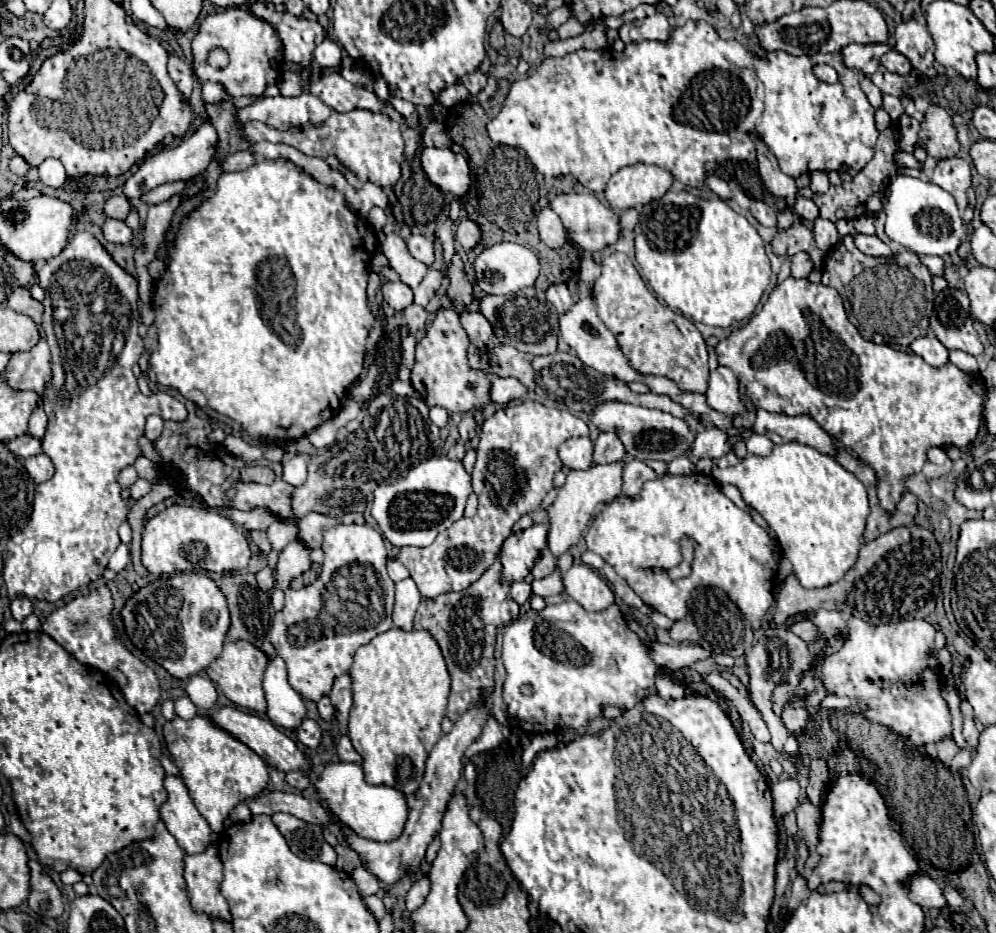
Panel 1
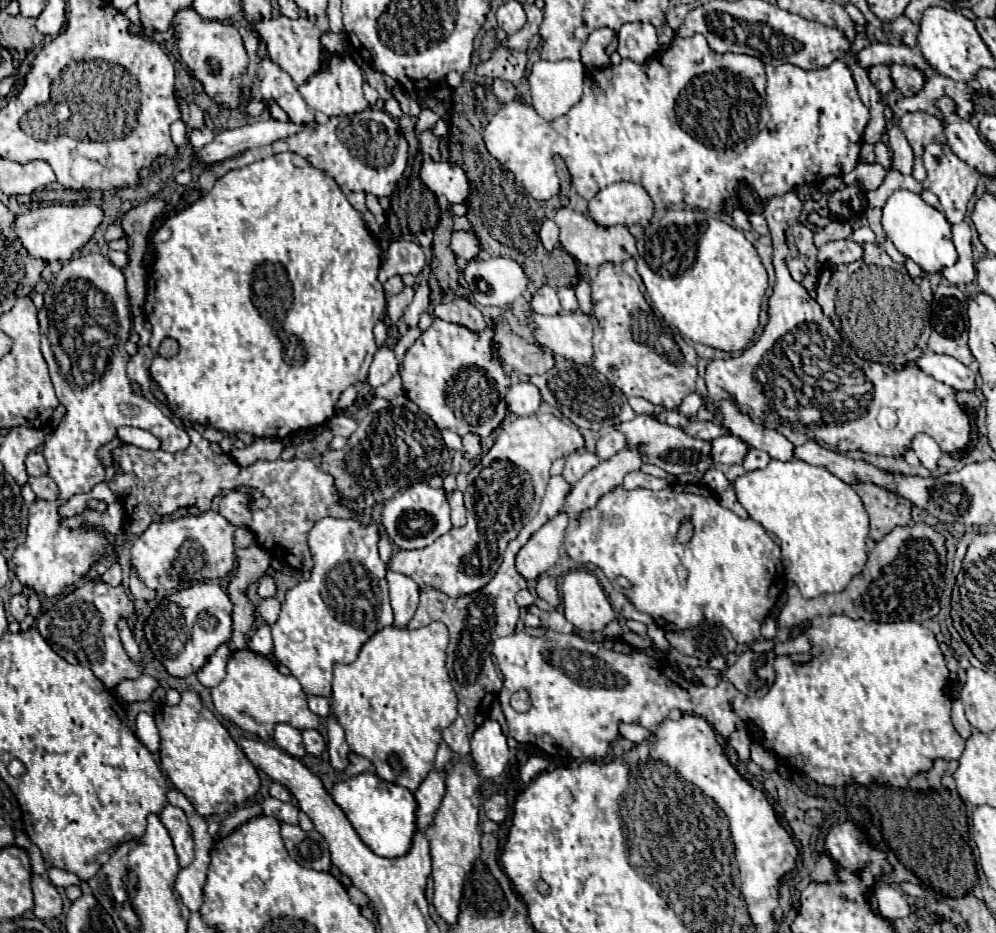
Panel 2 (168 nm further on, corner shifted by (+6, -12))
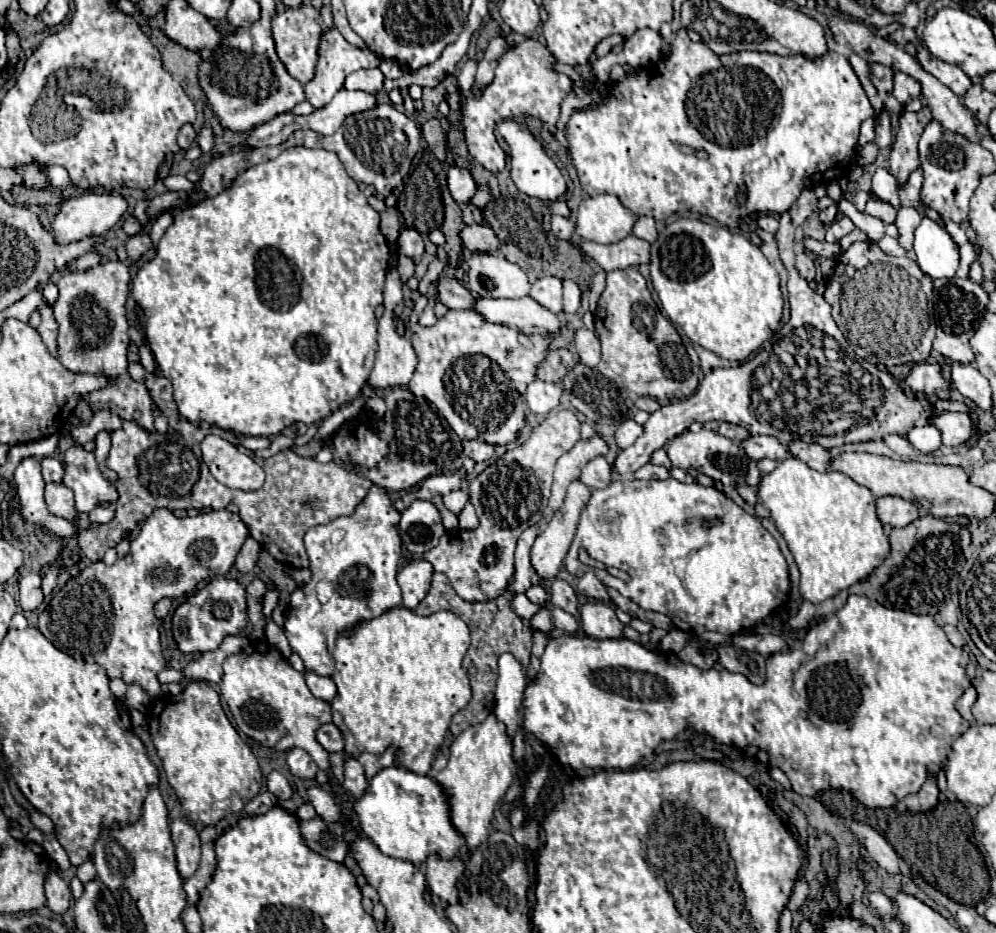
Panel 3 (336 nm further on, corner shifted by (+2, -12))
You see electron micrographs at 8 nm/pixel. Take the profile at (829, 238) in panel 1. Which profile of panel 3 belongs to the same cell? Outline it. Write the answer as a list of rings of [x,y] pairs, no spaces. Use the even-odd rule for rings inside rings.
[[[838,216],[832,224],[830,224],[830,228],[828,228],[828,232],[826,232],[826,240],[828,242],[840,242],[846,234],[850,234],[854,230],[854,224],[852,224],[852,220],[850,218],[846,218],[846,216]]]

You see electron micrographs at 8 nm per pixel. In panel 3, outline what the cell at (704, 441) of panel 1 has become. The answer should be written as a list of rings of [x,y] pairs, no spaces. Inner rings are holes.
[[[750,436],[742,442],[738,442],[742,446],[742,450],[746,452],[748,458],[752,460],[762,460],[762,458],[770,458],[770,460],[784,460],[788,458],[788,450],[784,444],[780,444],[774,436]]]

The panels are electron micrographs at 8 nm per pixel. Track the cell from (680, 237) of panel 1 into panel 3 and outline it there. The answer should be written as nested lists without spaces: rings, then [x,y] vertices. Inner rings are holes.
[[[678,218],[658,234],[656,242],[650,248],[650,256],[650,276],[662,307],[672,324],[682,328],[692,342],[726,360],[744,362],[756,354],[766,340],[772,338],[782,316],[780,278],[760,248],[752,244],[747,236],[730,232],[720,224],[710,224],[694,218]]]

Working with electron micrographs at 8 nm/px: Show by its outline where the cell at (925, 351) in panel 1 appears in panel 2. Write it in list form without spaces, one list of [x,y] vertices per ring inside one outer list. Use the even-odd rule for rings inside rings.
[[[926,350],[922,354],[922,358],[916,360],[916,364],[920,370],[924,370],[932,378],[938,378],[940,382],[952,386],[954,390],[976,392],[976,374],[952,356]]]

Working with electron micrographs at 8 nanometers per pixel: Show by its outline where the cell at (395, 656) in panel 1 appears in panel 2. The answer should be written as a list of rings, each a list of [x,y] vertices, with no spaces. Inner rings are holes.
[[[430,622],[428,626],[416,630],[386,626],[360,648],[354,662],[334,664],[332,714],[344,728],[350,750],[372,760],[376,774],[386,782],[416,790],[434,768],[436,750],[442,742],[442,730],[458,716],[458,698],[446,668],[448,640],[448,628],[442,622]]]

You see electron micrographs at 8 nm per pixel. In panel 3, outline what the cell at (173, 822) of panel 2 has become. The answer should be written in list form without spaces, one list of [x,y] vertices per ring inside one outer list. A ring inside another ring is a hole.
[[[172,820],[172,840],[182,878],[190,878],[200,864],[200,836],[188,820]]]

